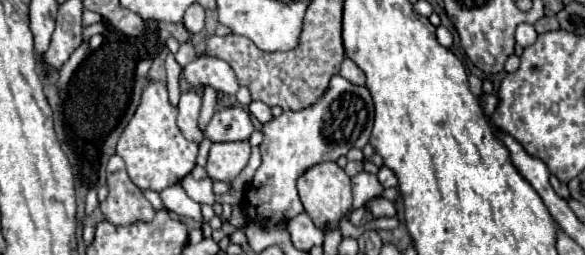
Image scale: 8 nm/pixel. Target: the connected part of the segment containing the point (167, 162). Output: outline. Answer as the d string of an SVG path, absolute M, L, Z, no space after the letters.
M150 81L144 87L140 105L134 117L128 121L118 141L118 149L116 149L116 153L126 163L128 177L140 189L162 191L164 187L180 183L194 169L196 155L198 155L198 143L182 137L182 131L176 125L176 117L178 117L178 109L168 99L166 83Z

